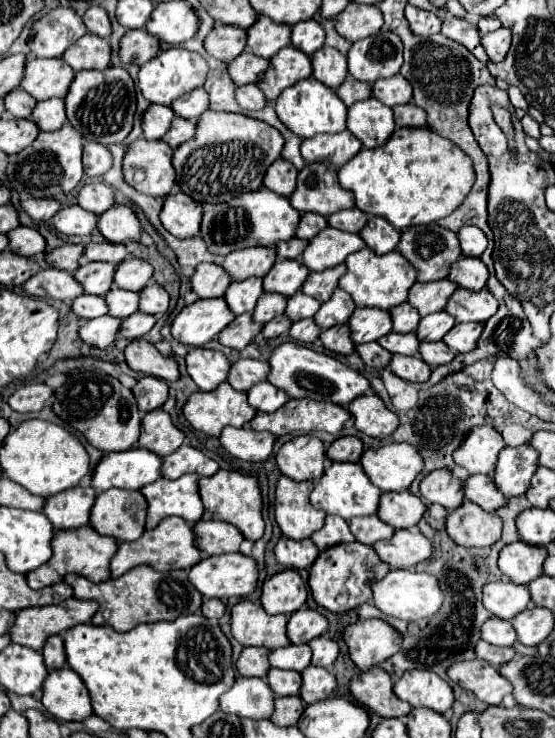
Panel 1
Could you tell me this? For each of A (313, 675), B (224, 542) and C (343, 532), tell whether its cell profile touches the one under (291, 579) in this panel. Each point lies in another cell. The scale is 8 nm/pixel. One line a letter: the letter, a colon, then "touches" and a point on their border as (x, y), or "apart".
A: apart
B: apart
C: apart

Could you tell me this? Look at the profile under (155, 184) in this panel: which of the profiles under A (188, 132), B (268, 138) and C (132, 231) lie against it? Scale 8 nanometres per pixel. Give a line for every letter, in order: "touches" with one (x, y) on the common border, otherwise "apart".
A: touches (167, 144)
B: touches (174, 168)
C: apart

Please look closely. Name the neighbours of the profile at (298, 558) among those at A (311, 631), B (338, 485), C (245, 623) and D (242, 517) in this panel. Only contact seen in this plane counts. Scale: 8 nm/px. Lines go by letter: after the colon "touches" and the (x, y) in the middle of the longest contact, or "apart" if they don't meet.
A: apart
B: apart
C: apart
D: apart

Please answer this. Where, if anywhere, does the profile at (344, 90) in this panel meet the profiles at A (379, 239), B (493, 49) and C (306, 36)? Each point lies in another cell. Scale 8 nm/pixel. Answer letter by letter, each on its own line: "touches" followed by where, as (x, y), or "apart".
A: apart
B: apart
C: apart

